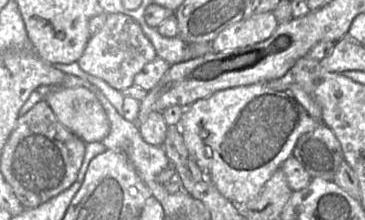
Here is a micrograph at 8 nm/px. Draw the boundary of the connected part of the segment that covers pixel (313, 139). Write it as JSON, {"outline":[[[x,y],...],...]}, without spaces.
{"outline":[[[323,122],[298,139],[293,156],[311,178],[321,177],[326,180],[333,180],[336,171],[344,161],[339,141]]]}

